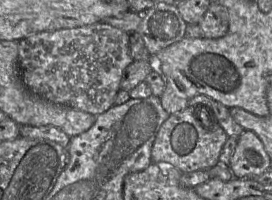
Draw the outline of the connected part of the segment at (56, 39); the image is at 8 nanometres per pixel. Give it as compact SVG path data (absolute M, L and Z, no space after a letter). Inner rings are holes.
M94 23L72 29L44 31L19 40L19 68L25 87L34 95L55 104L94 116L115 105L115 97L125 69L134 61L130 54L129 34L107 23Z

